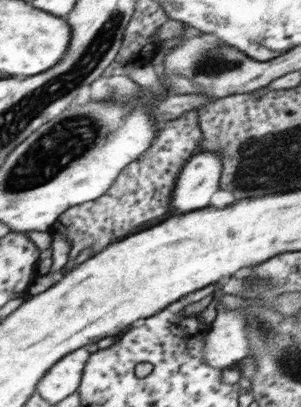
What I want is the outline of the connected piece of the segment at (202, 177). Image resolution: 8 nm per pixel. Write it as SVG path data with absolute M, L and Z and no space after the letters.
M200 152L182 168L179 186L174 190L174 208L177 212L193 212L209 207L213 194L221 188L223 164L221 152Z

